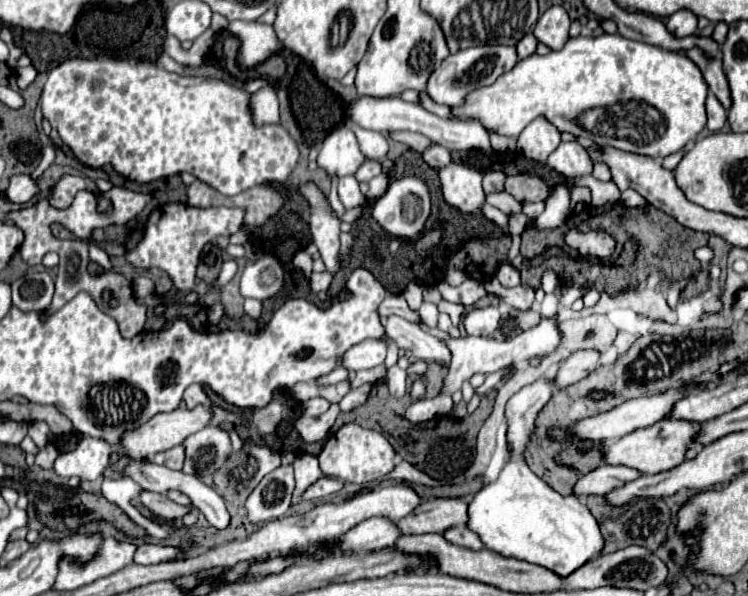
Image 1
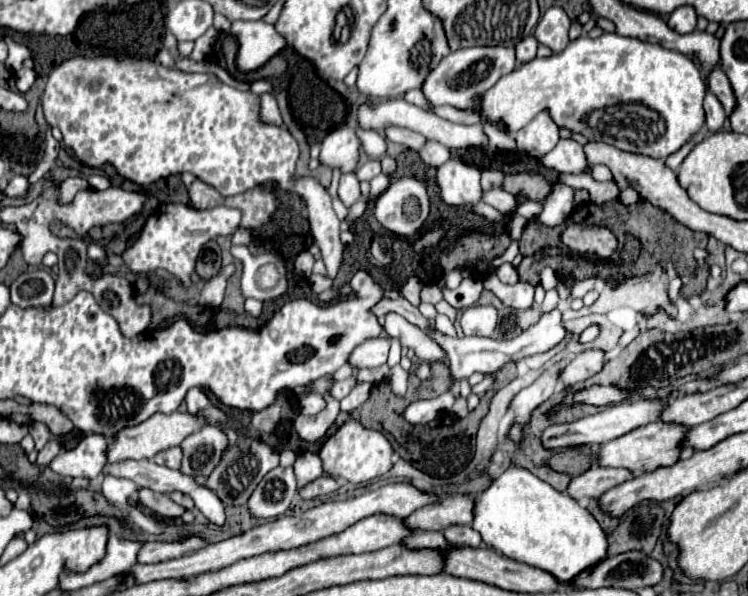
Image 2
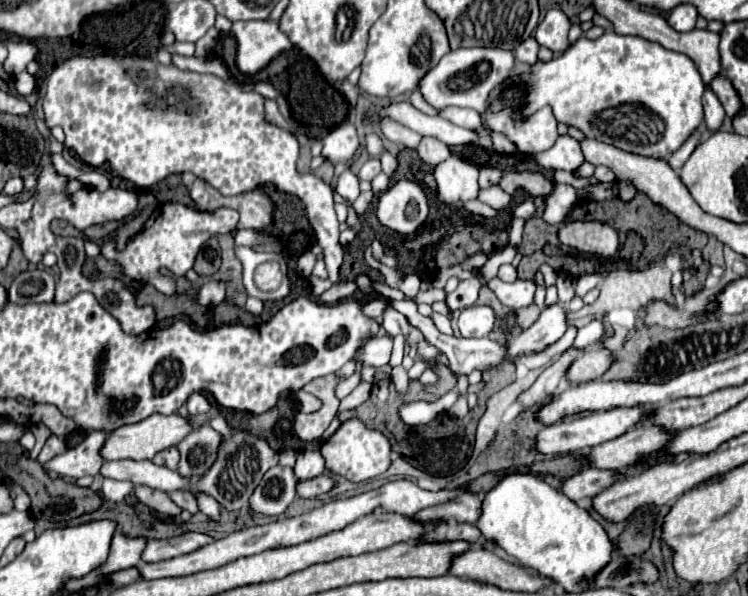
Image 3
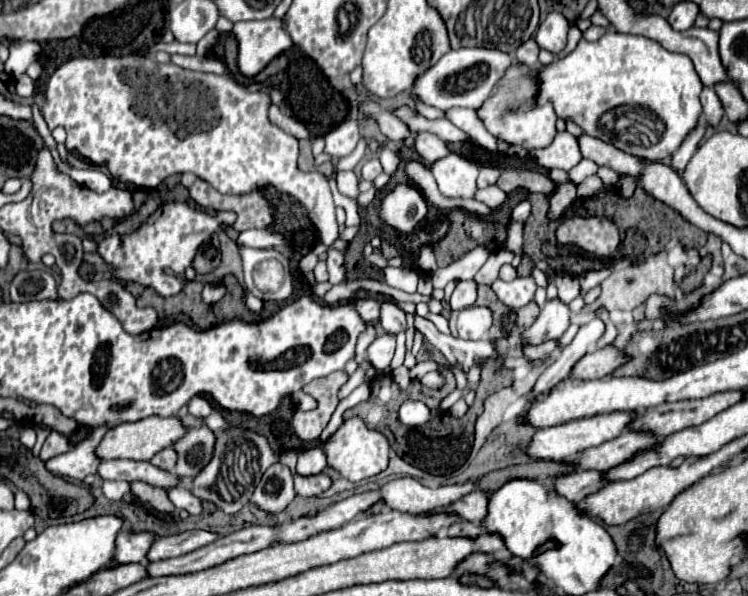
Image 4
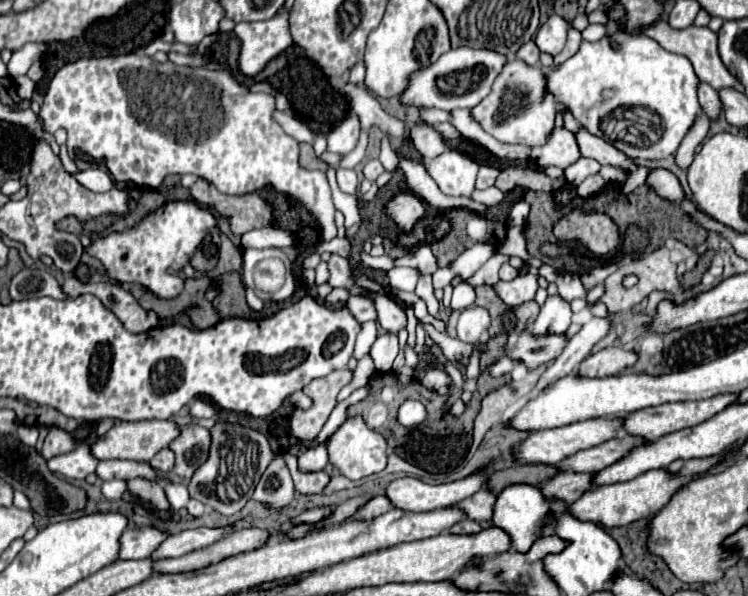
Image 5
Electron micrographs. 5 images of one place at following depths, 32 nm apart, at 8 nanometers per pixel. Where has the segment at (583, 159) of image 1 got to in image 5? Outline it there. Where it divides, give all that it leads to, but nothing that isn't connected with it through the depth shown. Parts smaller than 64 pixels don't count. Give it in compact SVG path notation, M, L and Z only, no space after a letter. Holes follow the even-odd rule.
M554 126L550 130L550 134L548 134L546 144L532 150L532 158L540 166L566 168L574 160L580 158L580 150L578 150L576 138L574 138L574 134L570 130L566 130L564 126L560 126L560 128Z

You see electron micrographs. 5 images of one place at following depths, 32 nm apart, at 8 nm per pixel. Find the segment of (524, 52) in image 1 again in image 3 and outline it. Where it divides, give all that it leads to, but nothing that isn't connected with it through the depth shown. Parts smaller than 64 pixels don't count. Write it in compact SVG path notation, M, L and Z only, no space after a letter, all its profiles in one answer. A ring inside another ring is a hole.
M528 38L528 40L524 40L524 42L514 50L514 56L516 56L518 62L532 66L532 64L538 62L538 48L540 48L540 46L536 44L536 40L534 40L534 38Z

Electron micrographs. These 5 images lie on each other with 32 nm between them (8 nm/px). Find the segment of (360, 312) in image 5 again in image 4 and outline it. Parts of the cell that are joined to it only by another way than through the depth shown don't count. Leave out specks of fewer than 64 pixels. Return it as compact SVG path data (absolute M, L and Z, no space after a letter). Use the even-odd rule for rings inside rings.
M368 298L368 300L350 300L352 306L358 310L360 318L366 322L378 322L378 300Z

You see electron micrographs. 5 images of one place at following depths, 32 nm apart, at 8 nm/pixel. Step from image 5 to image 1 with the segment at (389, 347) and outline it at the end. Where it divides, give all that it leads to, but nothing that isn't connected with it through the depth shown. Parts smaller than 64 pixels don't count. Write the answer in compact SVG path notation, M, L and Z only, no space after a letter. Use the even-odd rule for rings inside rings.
M378 338L378 340L364 340L356 344L356 348L350 348L342 360L342 366L348 370L362 370L362 368L374 368L384 364L386 360L386 350L388 350L388 340Z

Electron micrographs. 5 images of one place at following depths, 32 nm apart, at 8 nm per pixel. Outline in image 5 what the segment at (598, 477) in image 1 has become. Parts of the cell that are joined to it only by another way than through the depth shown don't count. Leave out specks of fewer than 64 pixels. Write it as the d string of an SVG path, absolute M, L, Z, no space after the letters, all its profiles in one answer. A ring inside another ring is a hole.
M558 472L556 476L548 478L544 484L540 484L540 490L548 502L566 502L580 498L586 490L592 488L588 480L592 474L574 474L574 472Z

